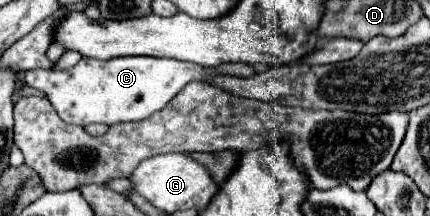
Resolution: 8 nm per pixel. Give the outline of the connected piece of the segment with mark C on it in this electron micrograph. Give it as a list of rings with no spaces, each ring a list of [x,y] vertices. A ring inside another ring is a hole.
[[[125,56],[115,60],[91,60],[83,58],[77,66],[67,70],[34,69],[25,73],[25,82],[46,94],[55,112],[67,124],[117,124],[143,120],[153,112],[161,110],[171,98],[175,98],[185,84],[191,80],[203,80],[209,74],[223,72],[239,78],[249,78],[255,70],[247,64],[221,64],[219,68],[203,68],[193,62],[169,60],[169,58],[147,58],[147,56]]]

